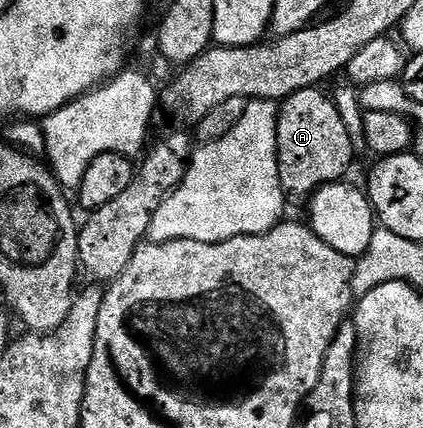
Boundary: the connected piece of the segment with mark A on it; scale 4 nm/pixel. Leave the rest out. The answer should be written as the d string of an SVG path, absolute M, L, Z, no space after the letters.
M314 87L311 89L300 89L295 91L295 95L286 97L284 101L280 102L277 110L277 162L279 163L279 179L281 180L281 190L285 192L290 198L305 197L304 199L312 198L314 193L317 193L325 185L335 185L342 180L341 177L353 165L353 153L355 147L351 143L351 135L347 135L347 126L343 124L343 115L339 115L339 107L333 102L332 96L327 92L324 93L324 88Z

